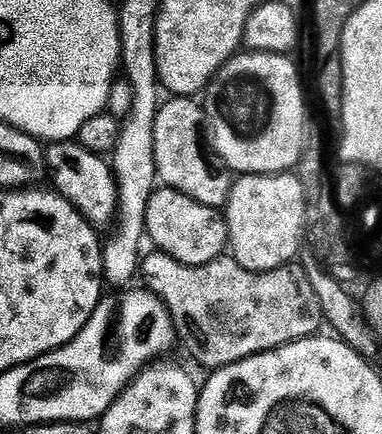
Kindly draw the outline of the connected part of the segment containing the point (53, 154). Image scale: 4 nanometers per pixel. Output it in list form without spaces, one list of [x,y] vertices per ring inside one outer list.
[[[53,141],[48,144],[45,152],[45,165],[48,174],[53,175],[52,186],[58,195],[69,199],[77,207],[77,210],[94,225],[101,223],[112,224],[117,214],[117,178],[113,175],[113,168],[102,156],[83,149],[76,141]]]

